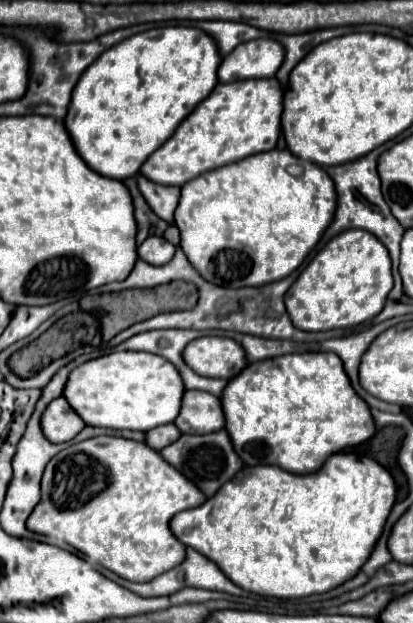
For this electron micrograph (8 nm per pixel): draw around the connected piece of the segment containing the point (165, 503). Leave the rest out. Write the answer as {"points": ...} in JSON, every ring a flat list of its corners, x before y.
{"points":[[96,436,64,448,46,464,42,500,26,526,64,540,120,578,150,582,186,556,186,546,170,532,172,516,204,502,206,496,144,442]]}

